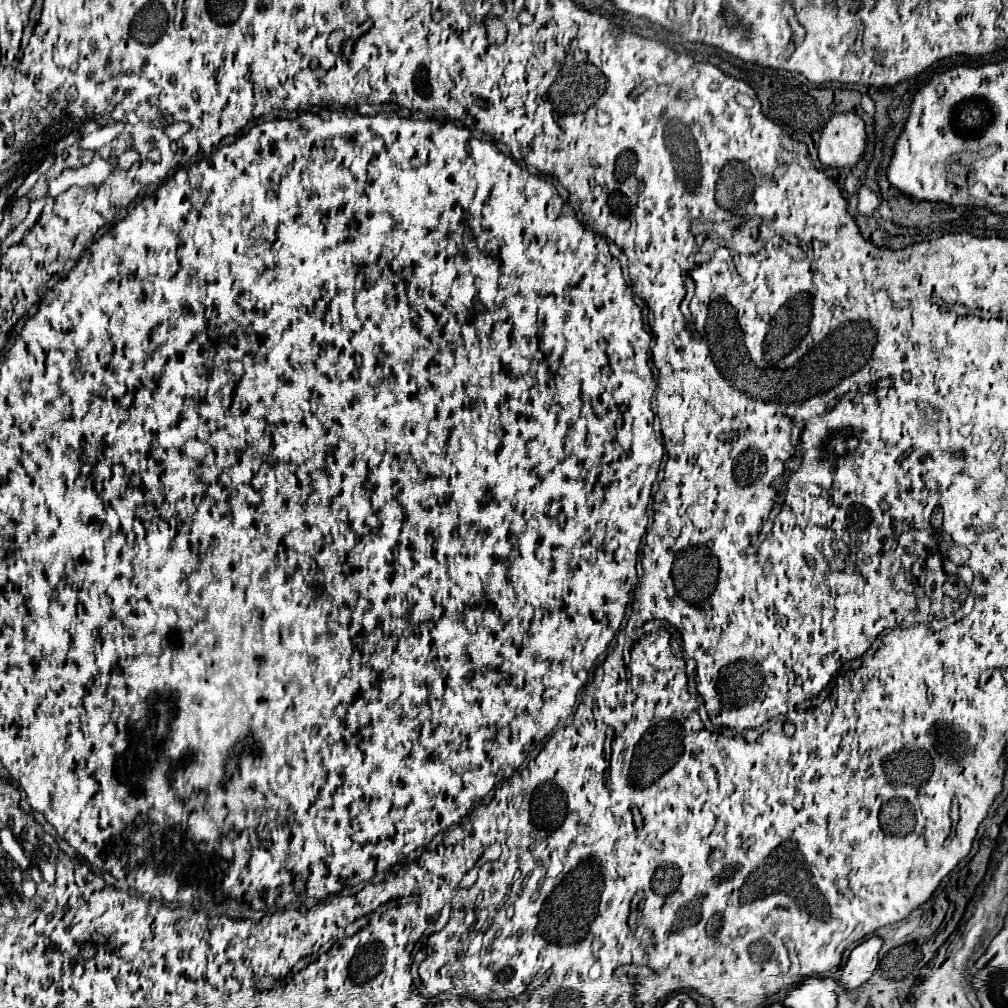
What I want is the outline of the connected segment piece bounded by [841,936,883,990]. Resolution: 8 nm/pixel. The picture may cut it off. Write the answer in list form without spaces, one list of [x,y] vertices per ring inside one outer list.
[[[871,936],[853,948],[845,968],[841,970],[841,984],[845,988],[849,988],[849,990],[859,988],[863,982],[867,982],[873,976],[873,972],[879,964],[881,944],[883,944],[881,938]]]

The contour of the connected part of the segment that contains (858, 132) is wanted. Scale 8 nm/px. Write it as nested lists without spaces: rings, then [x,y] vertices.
[[[835,114],[819,140],[819,160],[827,168],[853,170],[865,154],[865,122],[857,114]]]

